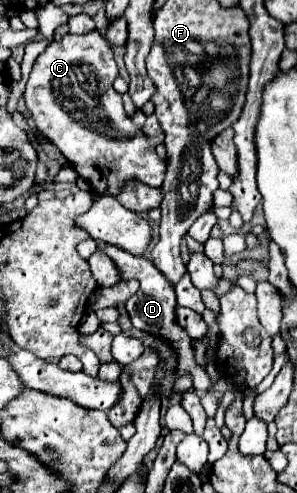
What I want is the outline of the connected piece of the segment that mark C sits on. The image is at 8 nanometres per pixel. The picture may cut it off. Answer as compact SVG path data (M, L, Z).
M92 31L92 33L86 33L86 35L72 35L72 33L68 33L68 35L64 35L60 41L52 41L52 43L46 47L46 51L36 59L36 63L34 63L32 71L30 71L28 85L26 85L26 105L28 105L30 113L32 113L34 123L36 123L36 125L40 127L40 131L60 149L60 153L70 161L70 165L76 169L76 173L78 173L82 179L86 179L88 185L92 187L92 191L98 193L98 195L118 195L120 189L124 187L124 183L128 183L128 181L132 181L132 179L136 179L136 181L140 181L140 183L146 183L148 187L160 187L160 185L164 183L164 175L166 175L166 161L158 157L154 145L148 141L148 137L144 135L142 127L140 127L140 125L134 125L132 119L128 117L128 113L124 111L122 95L116 93L114 87L112 87L112 81L114 81L116 77L118 77L118 67L116 67L112 49L108 47L106 39L104 39L98 31Z

